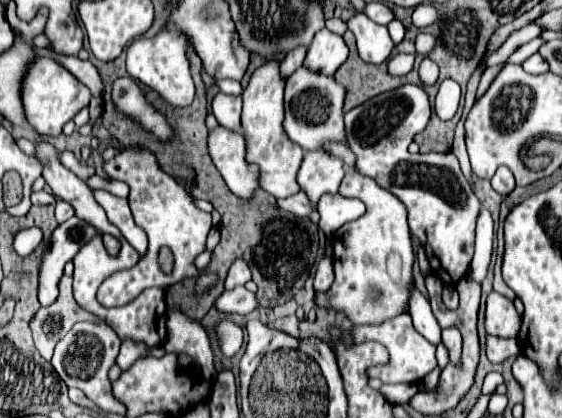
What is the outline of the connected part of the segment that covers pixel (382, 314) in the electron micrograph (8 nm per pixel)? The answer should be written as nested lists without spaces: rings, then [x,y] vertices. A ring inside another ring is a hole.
[[[348,172],[344,176],[338,192],[342,196],[360,198],[366,204],[366,212],[358,220],[348,222],[346,226],[342,226],[334,234],[332,246],[334,246],[334,274],[336,274],[336,280],[326,294],[316,294],[318,306],[334,306],[338,310],[344,310],[346,316],[354,324],[380,324],[388,318],[394,318],[402,312],[408,312],[408,296],[410,296],[410,286],[412,286],[414,254],[412,254],[412,244],[410,244],[406,206],[392,192],[386,192],[382,186],[374,184],[374,180],[370,180],[366,176],[358,176],[356,172]]]

